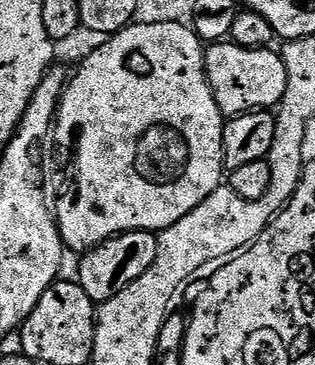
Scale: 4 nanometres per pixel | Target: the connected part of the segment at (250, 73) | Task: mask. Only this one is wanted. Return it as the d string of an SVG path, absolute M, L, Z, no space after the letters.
M221 41L211 44L204 52L204 72L208 78L210 89L214 93L214 101L218 109L226 117L244 115L247 111L266 111L279 108L286 93L286 65L283 54L279 50L259 47L246 49L231 41Z

